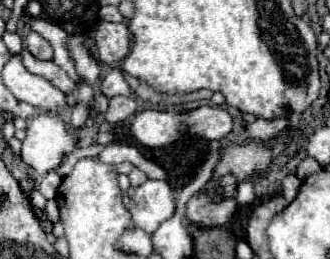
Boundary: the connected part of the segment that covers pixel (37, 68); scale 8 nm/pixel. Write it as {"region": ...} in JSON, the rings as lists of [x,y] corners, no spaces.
{"region":[[[23,50],[23,64],[27,66],[27,70],[31,70],[33,74],[39,74],[39,76],[43,76],[43,78],[47,78],[55,88],[59,88],[61,92],[65,92],[65,94],[73,94],[75,90],[77,90],[77,84],[69,78],[69,74],[63,70],[63,68],[59,68],[57,64],[53,64],[53,62],[43,62],[43,60],[37,60],[37,58],[33,58],[27,50]]]}

